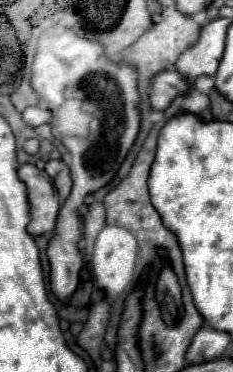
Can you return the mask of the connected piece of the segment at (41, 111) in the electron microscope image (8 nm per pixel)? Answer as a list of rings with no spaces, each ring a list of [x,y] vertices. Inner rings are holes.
[[[29,107],[29,109],[25,109],[23,113],[21,113],[21,117],[23,117],[23,121],[25,121],[25,125],[29,125],[29,127],[39,127],[39,125],[43,125],[43,123],[49,123],[49,119],[51,119],[51,113],[45,109],[45,107]]]

